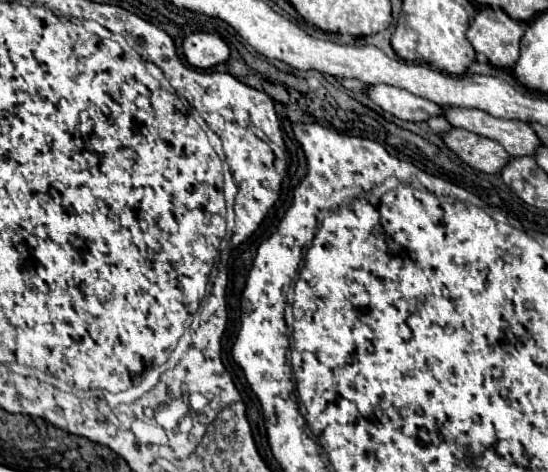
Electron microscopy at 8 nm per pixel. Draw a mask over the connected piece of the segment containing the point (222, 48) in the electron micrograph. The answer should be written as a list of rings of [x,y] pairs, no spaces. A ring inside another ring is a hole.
[[[191,33],[183,39],[183,53],[187,63],[197,69],[211,69],[229,59],[229,47],[213,33]]]

